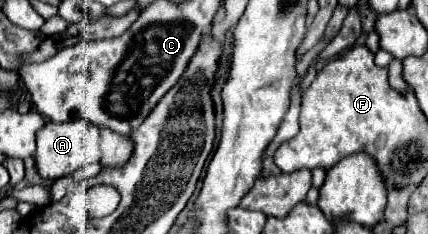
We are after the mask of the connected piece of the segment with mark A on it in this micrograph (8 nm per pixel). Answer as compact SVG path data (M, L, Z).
M68 120L68 122L48 122L36 134L36 170L38 174L52 182L64 176L70 176L84 168L86 164L100 162L100 146L98 146L98 126L90 124L88 120Z

